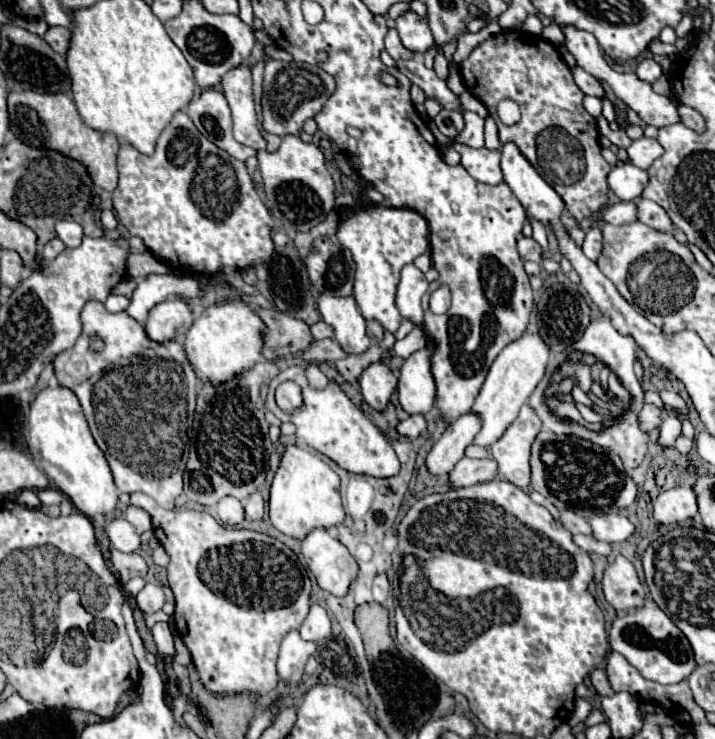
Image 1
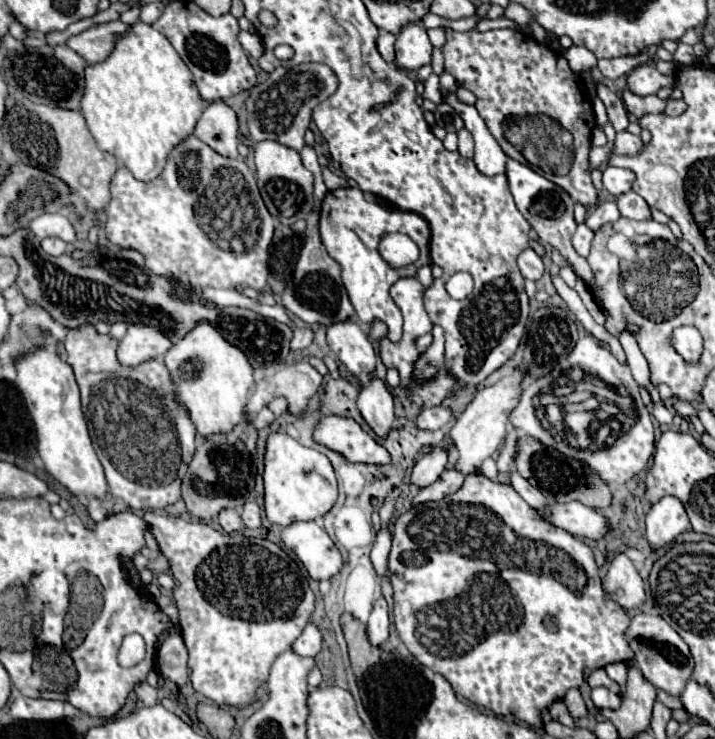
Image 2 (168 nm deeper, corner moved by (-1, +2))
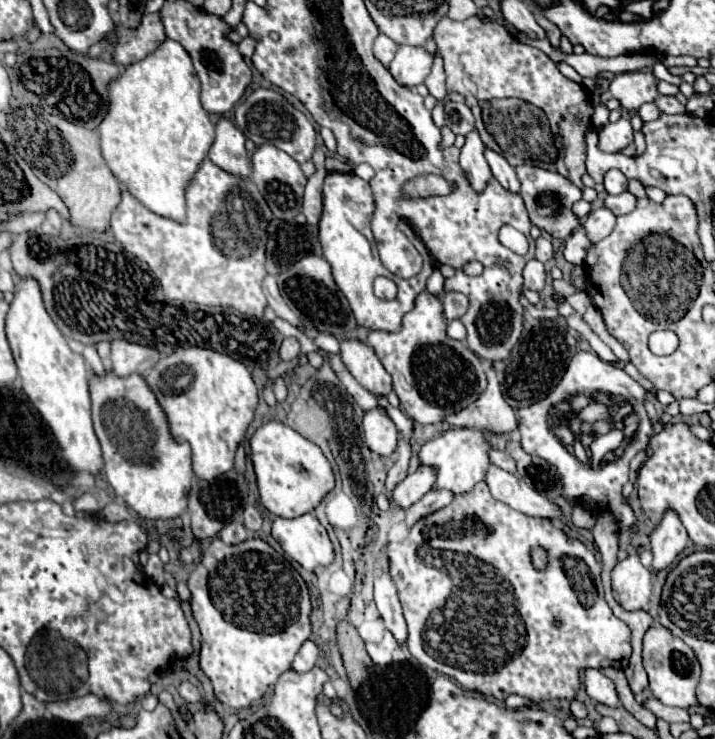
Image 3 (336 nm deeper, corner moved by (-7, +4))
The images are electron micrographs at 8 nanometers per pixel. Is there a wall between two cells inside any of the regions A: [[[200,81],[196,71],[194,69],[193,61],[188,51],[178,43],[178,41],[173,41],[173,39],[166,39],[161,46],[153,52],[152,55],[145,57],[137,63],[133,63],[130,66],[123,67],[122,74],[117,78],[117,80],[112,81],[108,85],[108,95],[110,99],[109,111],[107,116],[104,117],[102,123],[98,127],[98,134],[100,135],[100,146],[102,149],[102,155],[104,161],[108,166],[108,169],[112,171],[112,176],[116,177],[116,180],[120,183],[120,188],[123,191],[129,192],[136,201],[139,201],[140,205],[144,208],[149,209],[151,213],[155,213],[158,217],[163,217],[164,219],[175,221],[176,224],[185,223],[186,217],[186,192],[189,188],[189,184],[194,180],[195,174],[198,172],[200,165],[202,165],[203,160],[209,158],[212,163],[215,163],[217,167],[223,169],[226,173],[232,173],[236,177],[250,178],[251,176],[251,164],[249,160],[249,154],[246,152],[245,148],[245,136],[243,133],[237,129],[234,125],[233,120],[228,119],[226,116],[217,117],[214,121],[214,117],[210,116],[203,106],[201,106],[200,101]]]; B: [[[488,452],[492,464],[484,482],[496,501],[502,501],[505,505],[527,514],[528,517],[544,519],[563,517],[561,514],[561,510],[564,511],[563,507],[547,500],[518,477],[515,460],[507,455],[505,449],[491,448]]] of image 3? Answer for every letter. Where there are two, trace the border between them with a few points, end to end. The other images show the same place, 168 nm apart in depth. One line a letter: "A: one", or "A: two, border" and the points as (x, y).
A: two, border (215, 121), (213, 124), (214, 138), (208, 148), (208, 157)
B: two, border (492, 464), (504, 470), (515, 474)

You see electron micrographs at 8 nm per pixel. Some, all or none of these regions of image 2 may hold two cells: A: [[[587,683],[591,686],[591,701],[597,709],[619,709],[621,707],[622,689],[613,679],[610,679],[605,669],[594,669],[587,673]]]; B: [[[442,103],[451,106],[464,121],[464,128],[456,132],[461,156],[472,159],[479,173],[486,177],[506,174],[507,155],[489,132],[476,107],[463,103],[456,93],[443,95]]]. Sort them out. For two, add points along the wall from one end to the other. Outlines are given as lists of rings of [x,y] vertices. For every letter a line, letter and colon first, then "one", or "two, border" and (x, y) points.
A: two, border (592, 688), (594, 686), (605, 686), (611, 691), (621, 693)
B: two, border (464, 129), (474, 138), (472, 158)

